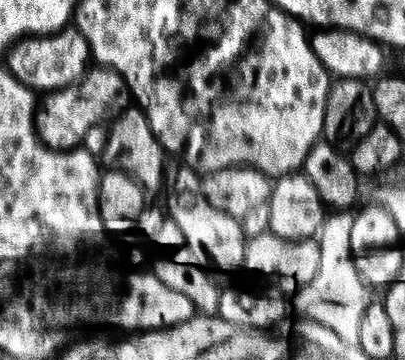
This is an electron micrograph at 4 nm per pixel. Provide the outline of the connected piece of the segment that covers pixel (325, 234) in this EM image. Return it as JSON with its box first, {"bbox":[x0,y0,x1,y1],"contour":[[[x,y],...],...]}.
{"bbox":[298,211,368,341],"contour":[[[336,211],[329,214],[318,233],[320,239],[320,259],[311,276],[310,281],[305,284],[301,290],[298,299],[300,299],[300,307],[306,311],[305,316],[309,320],[324,325],[337,333],[344,340],[352,341],[361,334],[362,320],[366,316],[368,309],[368,291],[355,267],[351,262],[354,259],[351,250],[351,229],[354,226],[354,217],[346,211]]]}

